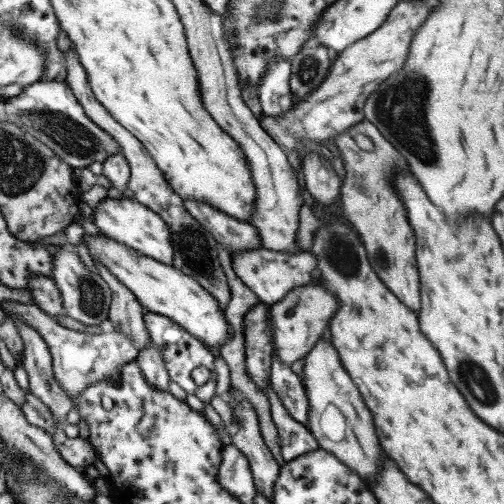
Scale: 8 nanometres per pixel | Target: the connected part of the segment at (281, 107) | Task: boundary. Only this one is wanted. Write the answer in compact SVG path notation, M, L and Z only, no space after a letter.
M284 58L268 66L258 90L262 113L282 117L294 109L297 101L291 88L292 73L292 59Z

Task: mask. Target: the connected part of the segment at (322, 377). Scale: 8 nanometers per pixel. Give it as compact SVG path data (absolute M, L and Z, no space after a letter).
M319 338L304 356L301 382L307 397L307 429L317 442L318 448L330 451L335 458L346 463L359 478L369 484L380 471L382 450L379 445L372 416L338 358L337 348Z

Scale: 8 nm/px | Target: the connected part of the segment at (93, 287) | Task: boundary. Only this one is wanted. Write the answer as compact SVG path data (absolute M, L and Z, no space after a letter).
M54 246L54 257L53 280L62 292L67 315L84 325L106 328L106 323L110 322L110 307L113 302L112 288L108 282L99 276L99 273L89 271L77 253L67 251L61 246Z

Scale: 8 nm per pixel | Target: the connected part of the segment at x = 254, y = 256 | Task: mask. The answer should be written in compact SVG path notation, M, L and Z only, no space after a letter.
M260 249L241 251L232 258L237 276L259 297L263 303L274 305L283 300L296 287L308 284L309 272L315 268L315 257L308 251L289 254L278 250Z

